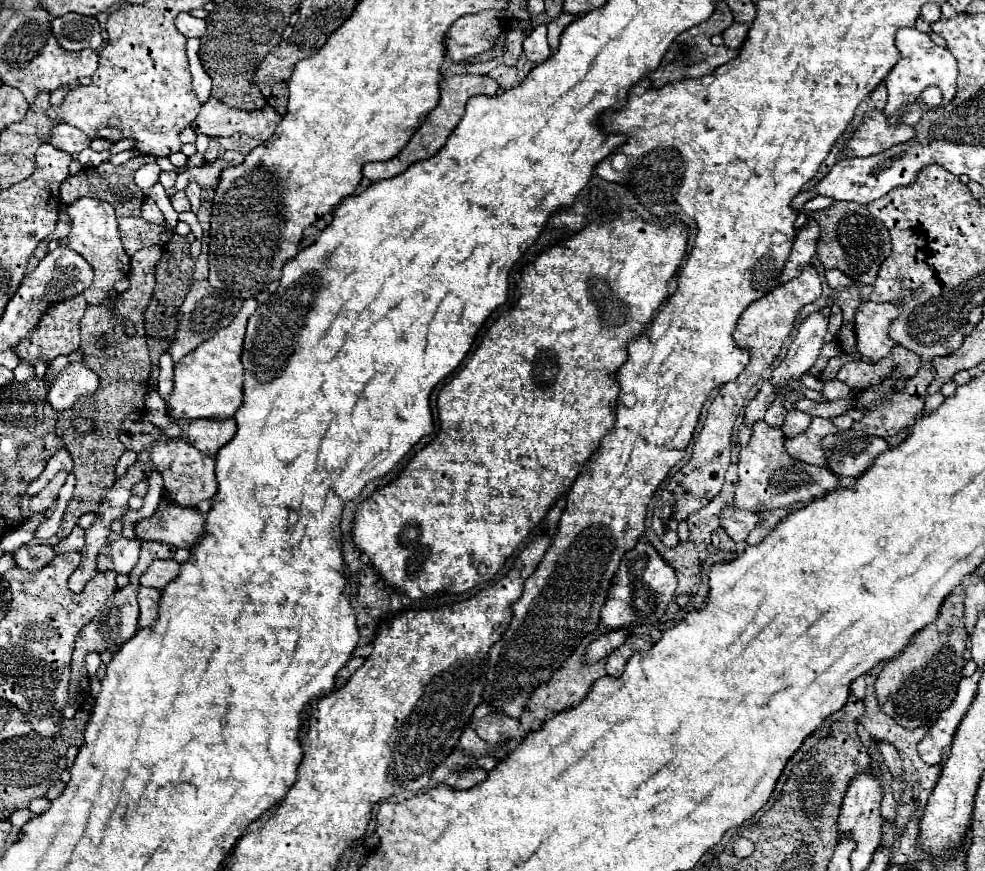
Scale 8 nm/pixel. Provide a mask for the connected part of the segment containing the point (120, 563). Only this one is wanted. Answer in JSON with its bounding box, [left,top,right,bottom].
[110,538,142,574]

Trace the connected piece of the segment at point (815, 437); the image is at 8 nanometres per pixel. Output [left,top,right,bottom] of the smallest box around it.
[786,418,834,466]

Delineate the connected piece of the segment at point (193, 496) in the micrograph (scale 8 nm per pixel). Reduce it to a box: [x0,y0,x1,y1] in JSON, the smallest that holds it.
[152,440,218,506]

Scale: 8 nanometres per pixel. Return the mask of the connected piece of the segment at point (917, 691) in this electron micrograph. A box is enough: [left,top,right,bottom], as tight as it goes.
[876,588,968,728]

